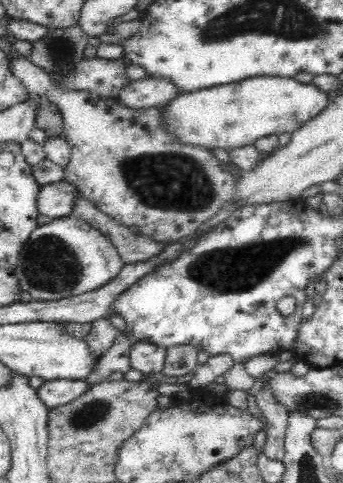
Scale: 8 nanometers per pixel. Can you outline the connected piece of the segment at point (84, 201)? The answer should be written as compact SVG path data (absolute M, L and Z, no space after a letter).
M80 192L73 199L71 213L79 216L109 238L124 264L147 261L147 259L155 257L165 244L143 234L134 234L129 227L117 223L112 217L97 209L97 206Z

